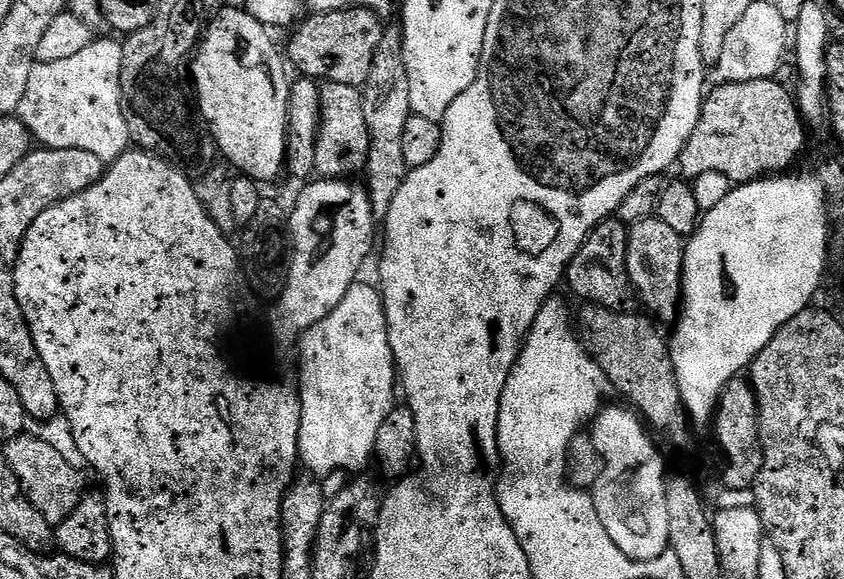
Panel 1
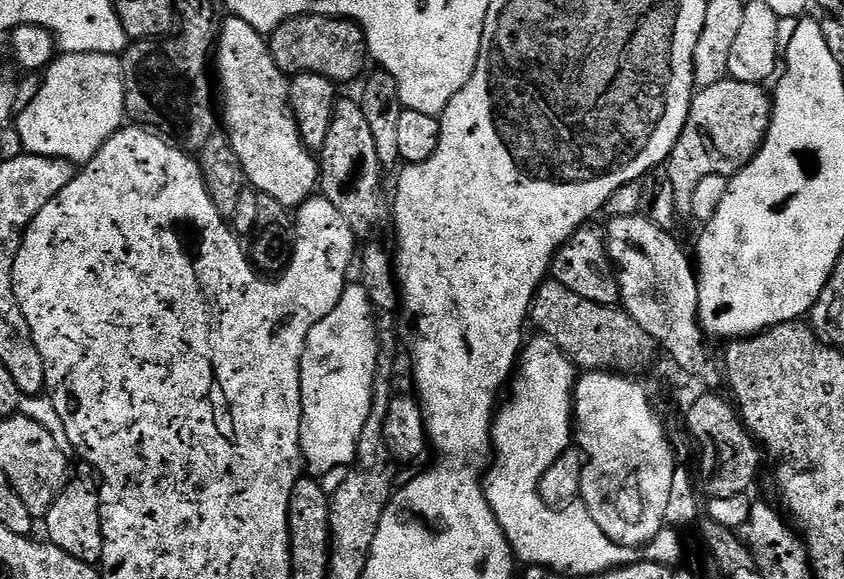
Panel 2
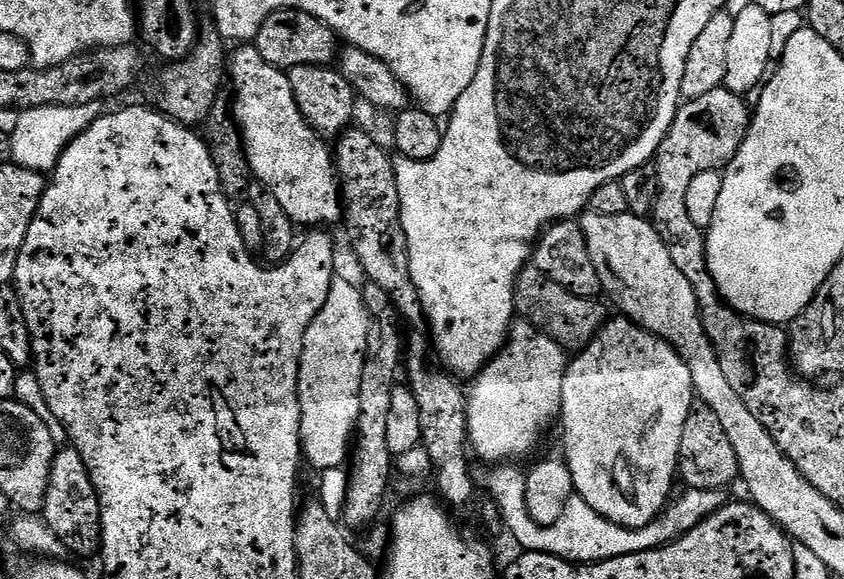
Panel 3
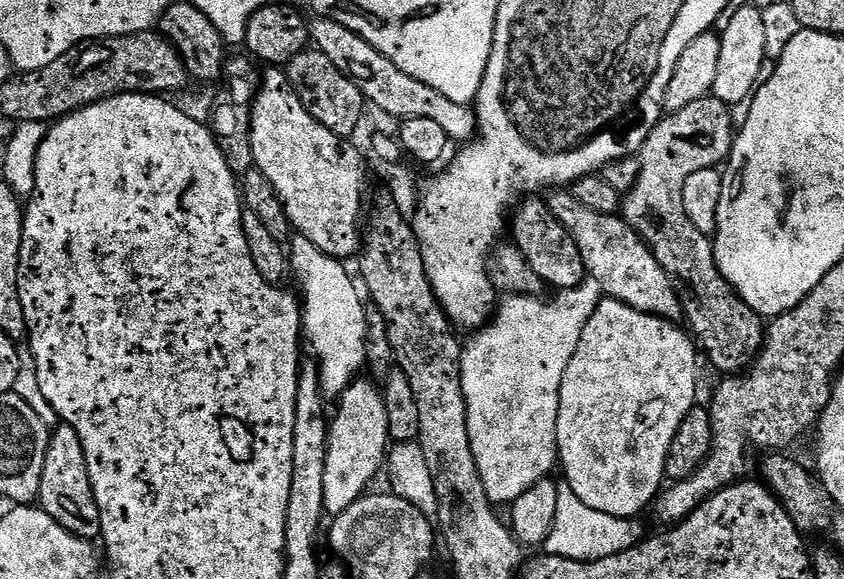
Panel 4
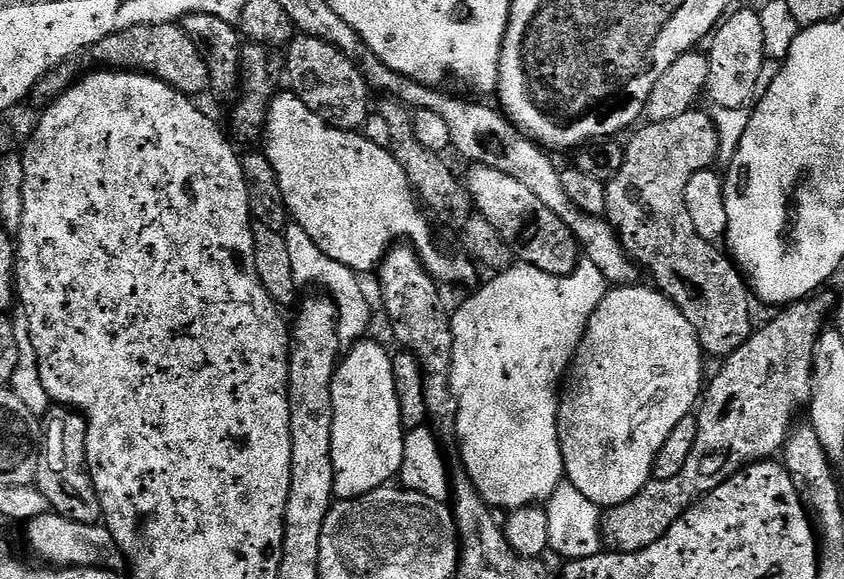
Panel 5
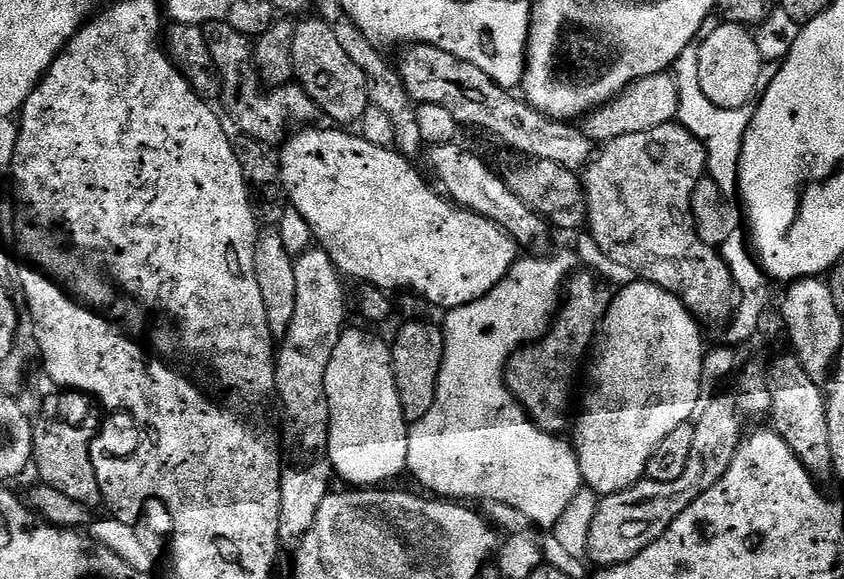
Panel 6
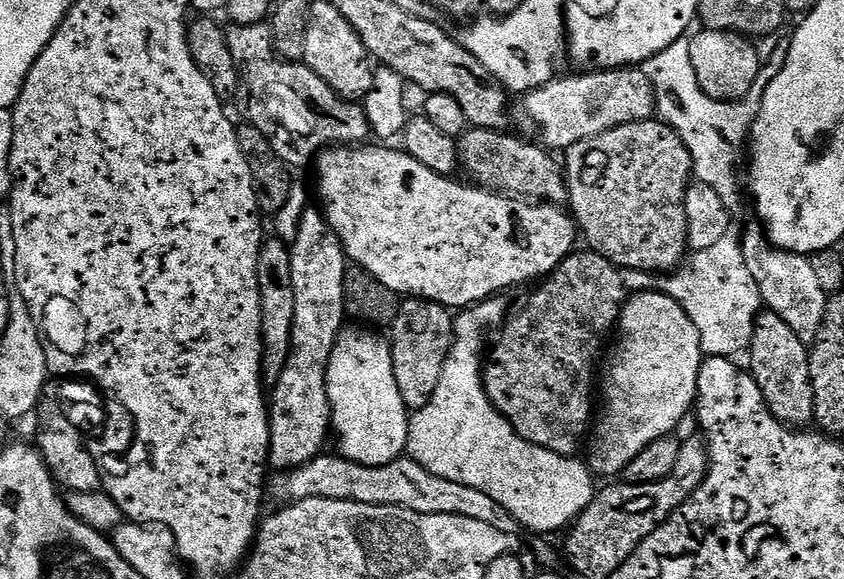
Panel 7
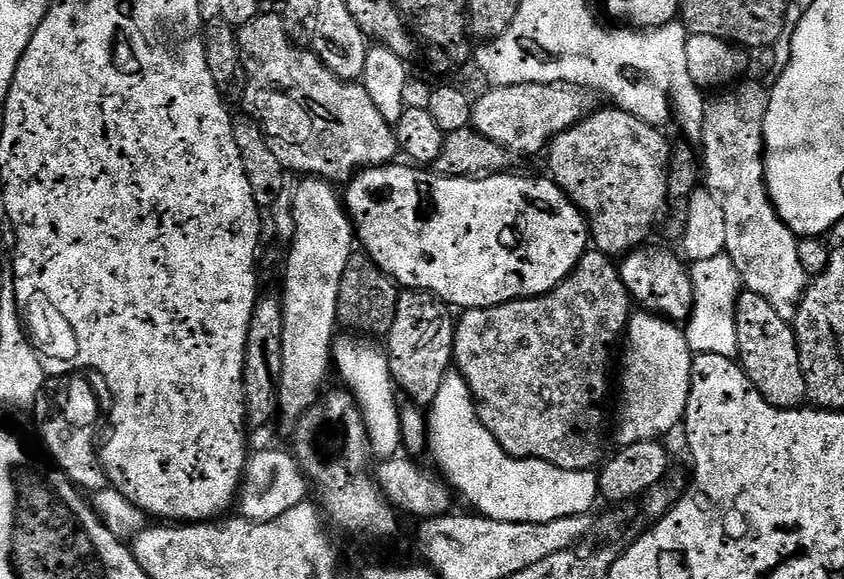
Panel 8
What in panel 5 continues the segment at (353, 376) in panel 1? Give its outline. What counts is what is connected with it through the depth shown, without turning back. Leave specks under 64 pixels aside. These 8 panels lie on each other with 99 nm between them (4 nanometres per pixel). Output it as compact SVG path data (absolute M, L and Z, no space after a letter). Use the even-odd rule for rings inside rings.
M292 222L283 229L286 250L290 250L290 267L294 269L294 278L297 285L313 284L316 288L321 288L321 293L327 294L332 303L336 306L336 330L341 345L351 346L367 337L368 323L372 320L372 308L368 305L368 296L364 293L364 288L360 285L361 277L353 272L351 268L342 266L342 262L334 262L302 230L302 226Z

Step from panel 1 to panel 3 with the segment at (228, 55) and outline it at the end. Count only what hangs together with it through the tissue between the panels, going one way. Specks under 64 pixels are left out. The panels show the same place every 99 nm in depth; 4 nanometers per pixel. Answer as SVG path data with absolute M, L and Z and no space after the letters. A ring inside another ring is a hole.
M240 46L230 56L230 88L234 93L234 115L244 136L244 149L253 177L278 198L293 224L319 229L342 220L340 177L336 175L334 152L302 118L285 69L270 66L254 46Z

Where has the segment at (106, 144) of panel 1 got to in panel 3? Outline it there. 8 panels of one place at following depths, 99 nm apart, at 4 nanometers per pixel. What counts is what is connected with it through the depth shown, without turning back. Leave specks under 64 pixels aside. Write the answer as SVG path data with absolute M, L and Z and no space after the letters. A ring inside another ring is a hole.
M83 104L76 107L38 107L23 109L19 116L10 142L13 163L22 165L24 169L32 169L41 174L55 171L61 154L74 137L78 137L100 115L96 104Z

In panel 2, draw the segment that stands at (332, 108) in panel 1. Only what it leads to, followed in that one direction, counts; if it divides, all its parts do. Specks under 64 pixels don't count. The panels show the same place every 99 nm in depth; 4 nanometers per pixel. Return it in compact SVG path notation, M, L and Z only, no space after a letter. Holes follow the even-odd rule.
M337 99L334 118L330 122L330 134L326 134L326 146L322 146L318 153L320 166L319 191L324 199L329 200L334 208L338 210L349 226L356 231L357 237L368 238L384 219L389 219L390 204L384 201L384 179L386 173L378 162L378 149L374 146L374 134L370 125L366 122L366 114L362 114L362 106L359 99L344 100Z

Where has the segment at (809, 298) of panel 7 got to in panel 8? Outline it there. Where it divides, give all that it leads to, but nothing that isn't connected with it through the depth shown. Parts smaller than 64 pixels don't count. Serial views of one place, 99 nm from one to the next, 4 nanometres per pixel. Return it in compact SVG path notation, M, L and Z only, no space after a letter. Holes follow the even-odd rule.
M737 83L727 90L721 91L717 100L709 99L704 110L704 134L702 145L702 180L709 192L718 198L722 205L722 214L726 217L725 253L734 262L741 274L743 287L747 291L766 298L771 304L799 305L803 301L810 283L808 271L802 266L802 258L798 258L800 240L782 222L779 213L772 205L772 198L766 184L764 169L764 123L768 110L767 87L760 84Z

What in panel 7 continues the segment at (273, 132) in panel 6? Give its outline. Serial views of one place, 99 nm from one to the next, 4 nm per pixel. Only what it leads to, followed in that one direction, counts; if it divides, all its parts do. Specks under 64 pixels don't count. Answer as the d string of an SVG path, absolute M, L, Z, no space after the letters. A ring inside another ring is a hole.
M229 23L226 42L236 67L240 69L241 85L236 103L243 117L266 135L277 154L289 167L308 165L313 158L336 146L360 146L369 139L367 116L359 103L343 100L314 70L302 62L281 59L276 52L271 23L238 26Z

